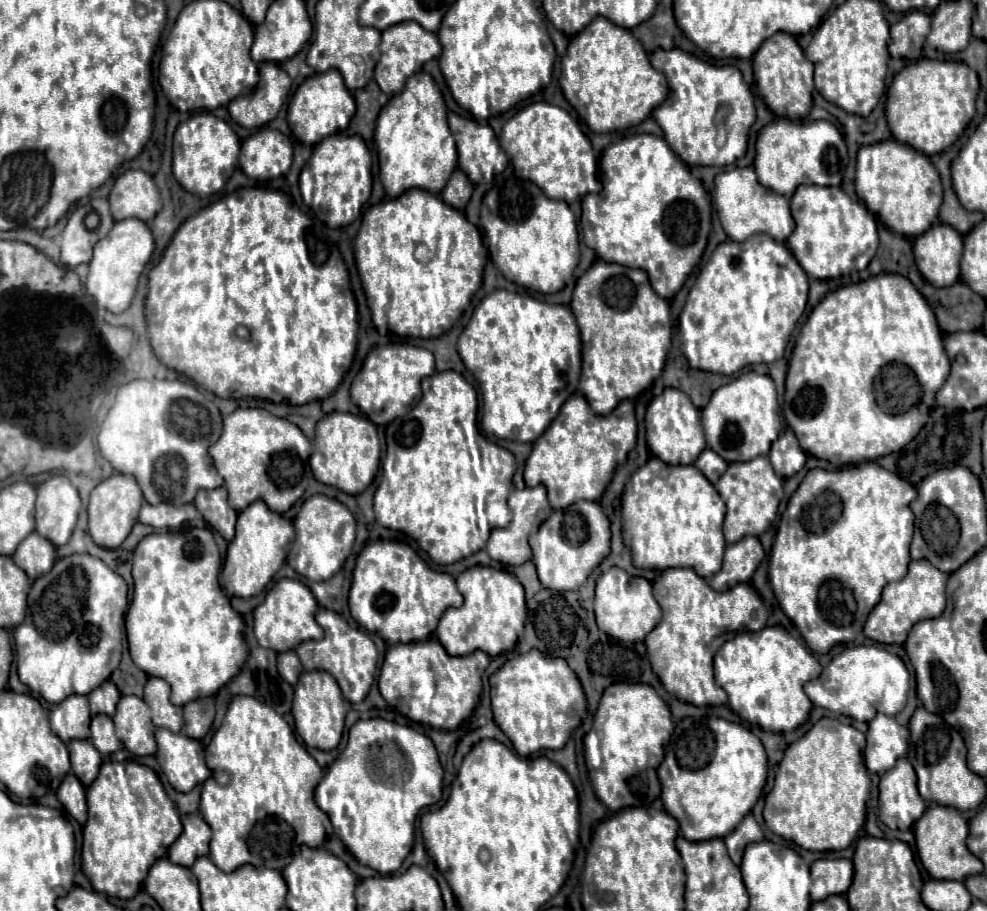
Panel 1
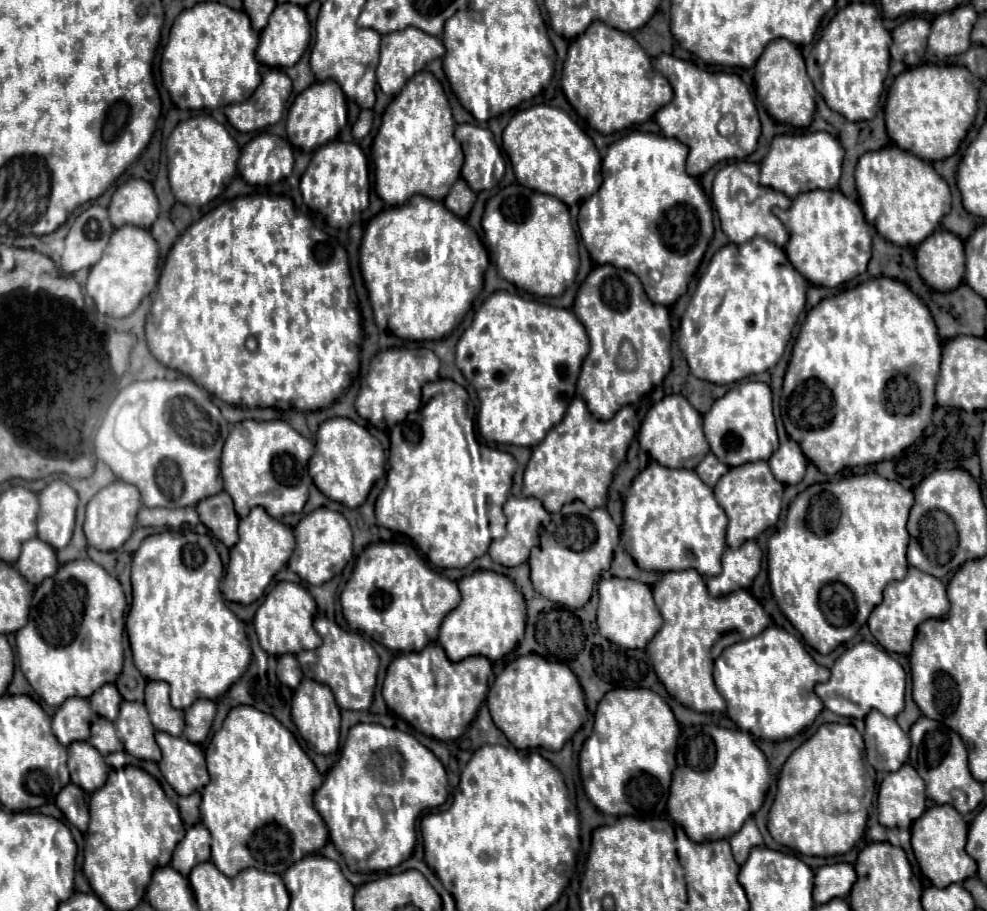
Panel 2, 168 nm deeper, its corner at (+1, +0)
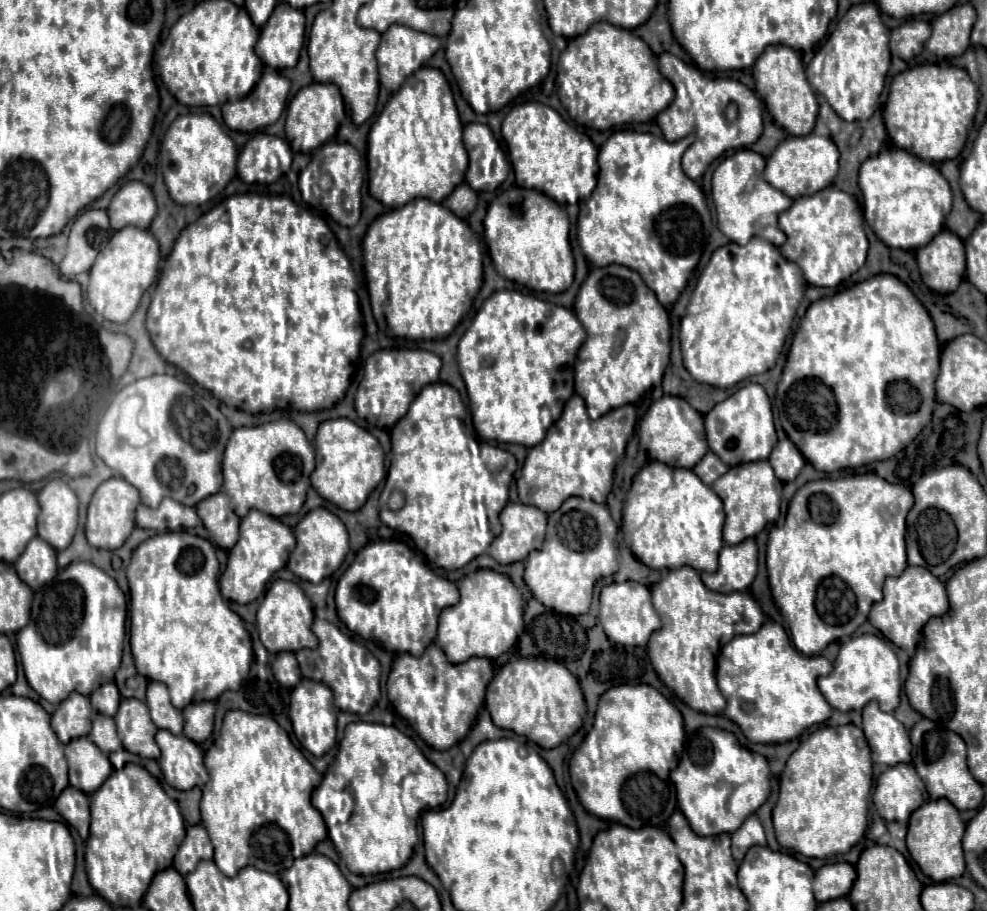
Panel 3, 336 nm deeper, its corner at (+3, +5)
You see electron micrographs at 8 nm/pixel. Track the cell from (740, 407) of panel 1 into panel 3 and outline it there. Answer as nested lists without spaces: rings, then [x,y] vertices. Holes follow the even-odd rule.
[[[748,384],[740,388],[736,394],[716,404],[712,412],[706,414],[706,438],[708,446],[722,462],[728,466],[738,466],[756,460],[768,460],[770,450],[776,446],[776,430],[772,418],[770,400],[760,384]]]

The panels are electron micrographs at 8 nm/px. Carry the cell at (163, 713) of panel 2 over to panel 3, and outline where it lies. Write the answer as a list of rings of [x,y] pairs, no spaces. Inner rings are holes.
[[[150,682],[148,684],[148,694],[146,694],[146,704],[150,708],[152,722],[160,730],[168,730],[172,734],[182,734],[182,712],[172,706],[168,688],[162,682]]]

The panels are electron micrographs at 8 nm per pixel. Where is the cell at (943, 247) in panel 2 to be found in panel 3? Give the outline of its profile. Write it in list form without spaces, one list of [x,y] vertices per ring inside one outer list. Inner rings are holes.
[[[942,230],[932,238],[930,244],[916,250],[922,282],[936,292],[952,294],[966,272],[964,244],[950,230]]]

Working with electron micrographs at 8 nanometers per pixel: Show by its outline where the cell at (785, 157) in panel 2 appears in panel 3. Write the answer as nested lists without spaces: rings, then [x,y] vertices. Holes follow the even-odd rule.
[[[808,134],[808,136],[788,136],[766,160],[764,178],[774,188],[782,190],[790,198],[800,198],[816,194],[822,188],[828,188],[838,172],[838,148],[830,138]]]

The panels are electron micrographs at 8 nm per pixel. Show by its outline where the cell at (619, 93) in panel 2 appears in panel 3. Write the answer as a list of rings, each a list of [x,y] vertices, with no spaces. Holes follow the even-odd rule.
[[[596,22],[594,26],[590,26],[586,34],[572,38],[568,42],[566,50],[560,54],[556,82],[558,82],[558,98],[562,106],[568,110],[570,118],[578,126],[586,126],[594,130],[608,130],[612,126],[622,126],[632,122],[650,122],[662,110],[666,110],[674,100],[674,86],[670,86],[666,78],[662,78],[656,56],[648,48],[648,44],[642,38],[634,36],[632,32],[608,22]]]

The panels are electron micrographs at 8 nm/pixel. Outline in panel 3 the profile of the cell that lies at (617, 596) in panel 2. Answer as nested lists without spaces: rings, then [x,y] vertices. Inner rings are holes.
[[[622,582],[602,588],[600,594],[600,614],[598,620],[606,636],[622,646],[646,646],[654,630],[660,628],[660,616],[650,602],[650,588],[640,582]]]

